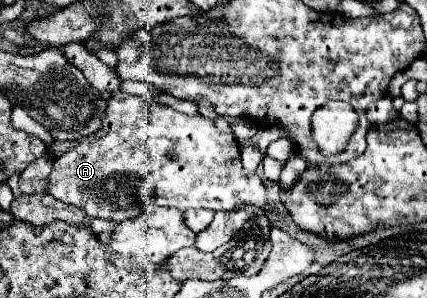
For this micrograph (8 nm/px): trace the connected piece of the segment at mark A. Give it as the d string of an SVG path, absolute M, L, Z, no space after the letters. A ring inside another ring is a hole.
M114 91L100 131L90 137L78 139L78 145L52 159L52 173L48 175L48 195L54 199L80 207L86 215L108 219L108 221L126 221L154 207L174 207L180 211L188 209L212 209L212 211L232 211L242 205L258 207L264 213L276 211L270 207L266 197L264 183L256 173L244 173L240 161L238 141L230 133L222 133L216 125L202 115L186 115L172 107L160 105L156 97L136 97L122 91Z

